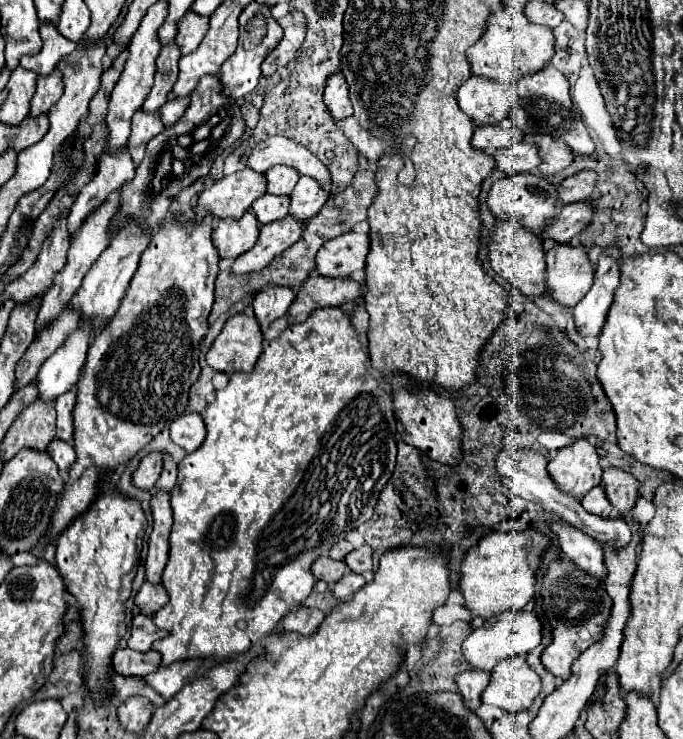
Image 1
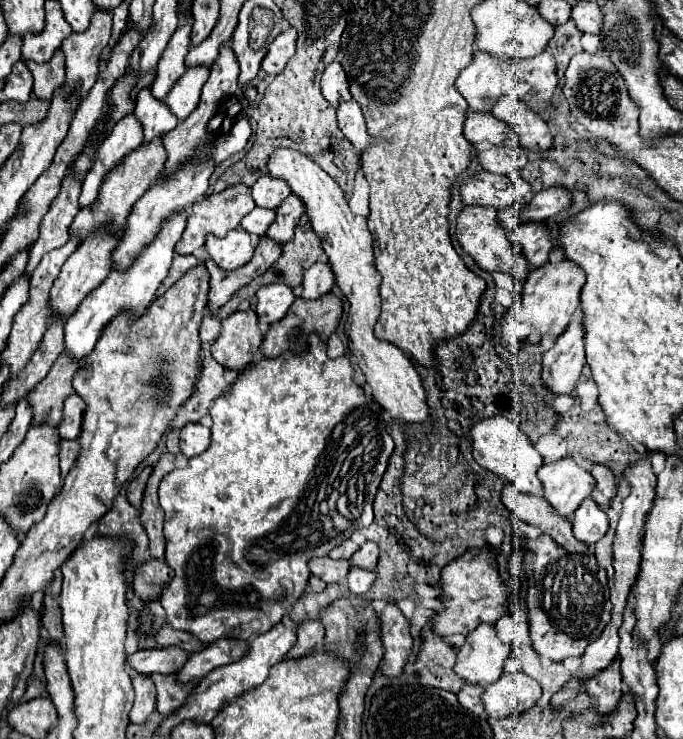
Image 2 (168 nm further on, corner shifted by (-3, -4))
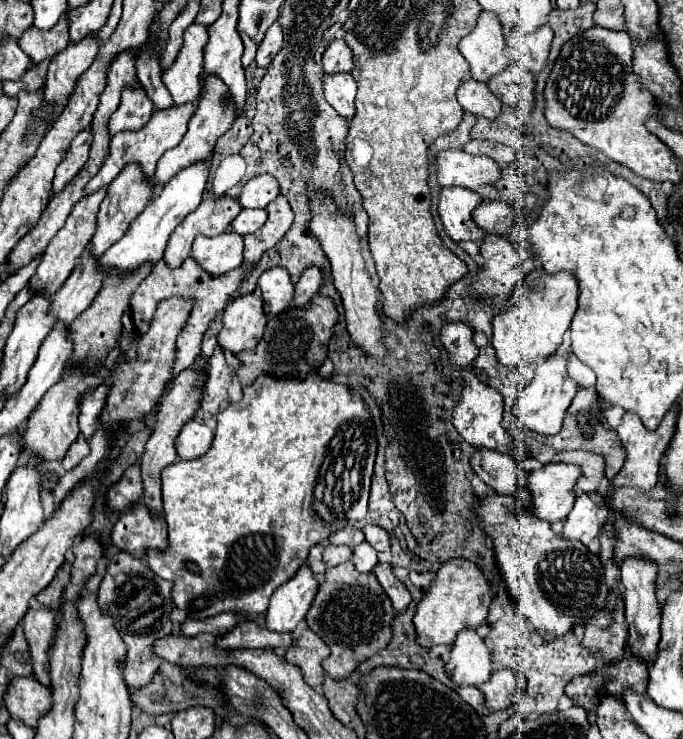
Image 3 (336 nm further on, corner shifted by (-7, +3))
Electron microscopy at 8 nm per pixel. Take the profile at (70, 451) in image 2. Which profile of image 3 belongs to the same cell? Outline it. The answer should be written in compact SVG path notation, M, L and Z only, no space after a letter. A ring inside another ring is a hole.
M81 434L81 436L77 436L77 440L69 446L69 450L67 450L67 458L63 458L61 466L63 466L65 470L73 470L73 468L75 468L87 454L89 454L89 444L87 444L85 436Z

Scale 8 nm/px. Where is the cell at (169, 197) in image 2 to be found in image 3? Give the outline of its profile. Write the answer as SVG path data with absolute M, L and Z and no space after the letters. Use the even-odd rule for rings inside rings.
M203 76L203 90L201 90L201 96L199 96L199 102L197 102L197 110L195 110L193 118L189 120L189 130L187 130L187 134L183 136L183 140L181 140L175 148L167 150L167 152L159 158L159 162L157 162L157 170L155 170L155 176L153 176L153 180L151 180L157 190L163 188L179 170L189 168L189 166L197 164L199 160L211 158L211 152L213 152L213 148L215 148L219 136L223 136L223 134L231 128L231 124L233 124L233 120L235 120L233 110L231 110L229 104L225 102L227 94L229 94L229 92L227 92L227 86L225 86L217 76Z

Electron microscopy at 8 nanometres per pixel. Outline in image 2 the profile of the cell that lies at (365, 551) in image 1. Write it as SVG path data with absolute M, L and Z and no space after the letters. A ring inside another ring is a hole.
M365 541L361 549L351 557L351 563L363 569L375 569L379 561L379 547L373 541Z

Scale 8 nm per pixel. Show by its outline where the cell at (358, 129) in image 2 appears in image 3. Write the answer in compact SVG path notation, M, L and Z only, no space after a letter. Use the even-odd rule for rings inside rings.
M325 74L325 100L337 110L339 116L343 116L347 122L355 116L355 94L357 94L357 82L351 74L339 74L339 76L327 76Z

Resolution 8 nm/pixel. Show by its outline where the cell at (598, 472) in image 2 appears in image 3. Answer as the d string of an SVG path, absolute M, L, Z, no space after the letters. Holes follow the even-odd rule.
M561 452L559 454L561 462L567 464L577 464L583 468L583 476L579 478L579 484L575 486L577 496L583 492L597 492L601 482L605 480L605 458L595 452Z

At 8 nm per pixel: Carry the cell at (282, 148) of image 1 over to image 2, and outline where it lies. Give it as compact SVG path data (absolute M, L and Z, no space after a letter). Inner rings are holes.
M277 149L269 159L269 173L283 179L293 195L299 195L305 205L311 229L321 239L321 247L327 255L327 263L333 269L335 283L339 285L345 301L349 305L345 333L349 339L349 351L355 355L359 369L363 371L367 383L373 389L373 397L381 407L385 407L391 417L403 421L429 421L429 407L425 403L425 391L419 373L413 363L403 355L399 347L389 341L381 341L373 335L373 325L381 313L379 283L381 275L373 265L373 237L367 229L367 221L351 213L341 187L315 165L307 155L293 149Z

